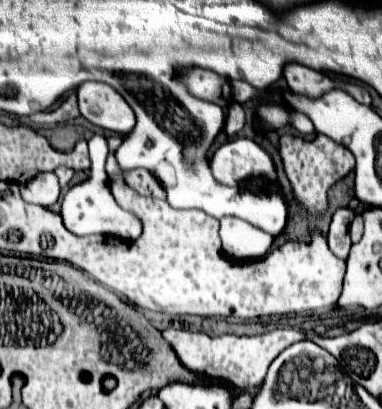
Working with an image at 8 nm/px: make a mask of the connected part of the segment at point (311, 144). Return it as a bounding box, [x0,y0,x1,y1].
[279,133,355,215]

